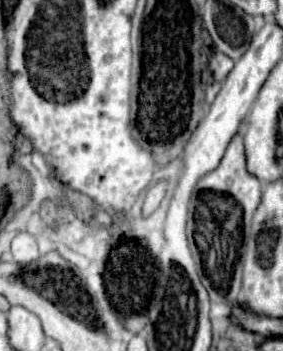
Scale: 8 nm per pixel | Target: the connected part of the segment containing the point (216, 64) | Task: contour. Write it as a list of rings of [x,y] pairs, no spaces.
[[[215,52],[211,56],[211,60],[209,60],[209,68],[211,68],[211,72],[213,72],[213,76],[215,76],[217,82],[221,82],[231,72],[233,64],[235,62],[229,56],[223,56],[223,52]]]

